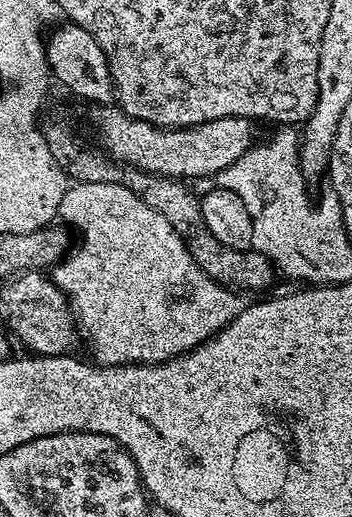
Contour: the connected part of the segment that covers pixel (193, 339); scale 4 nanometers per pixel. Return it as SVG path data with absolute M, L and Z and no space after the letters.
M118 183L69 184L66 195L60 204L58 217L65 226L71 227L73 230L76 228L80 232L80 246L77 249L75 246L68 256L51 270L50 280L68 296L83 336L85 333L92 340L91 360L97 365L157 365L159 361L169 361L175 357L181 357L187 350L198 347L209 337L215 337L246 308L245 298L237 290L228 289L214 279L210 279L198 267L198 263L194 263L190 251L186 251L186 243L180 238L178 231L174 231L174 227L170 227L168 220L158 211L154 211L154 207L147 205L137 193L130 191L124 185Z

